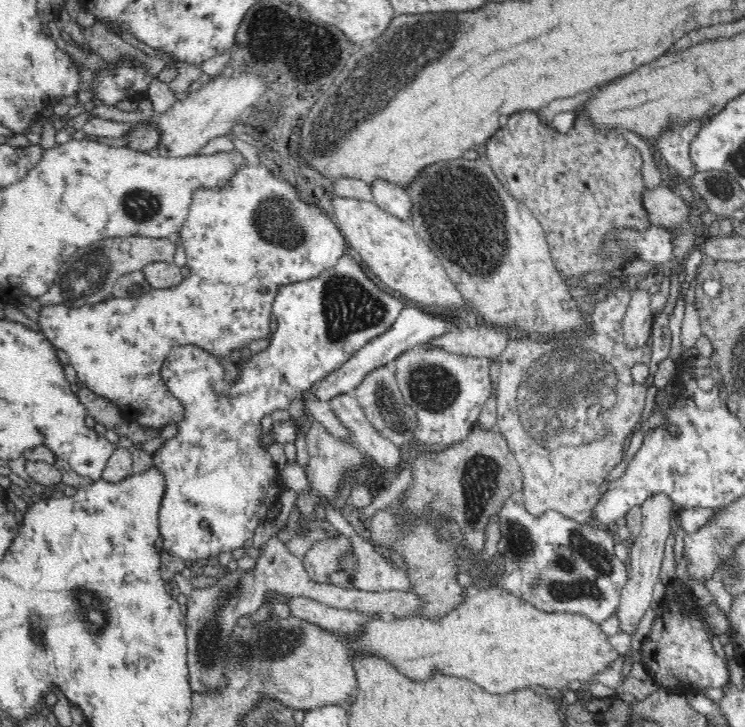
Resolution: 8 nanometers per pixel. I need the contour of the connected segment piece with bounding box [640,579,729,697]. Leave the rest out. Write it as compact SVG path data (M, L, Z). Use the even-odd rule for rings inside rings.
M681 579L667 586L664 601L658 606L652 627L641 644L642 664L661 688L684 697L710 688L722 689L729 682L729 671L714 652L704 616L702 619L698 613L692 590Z

